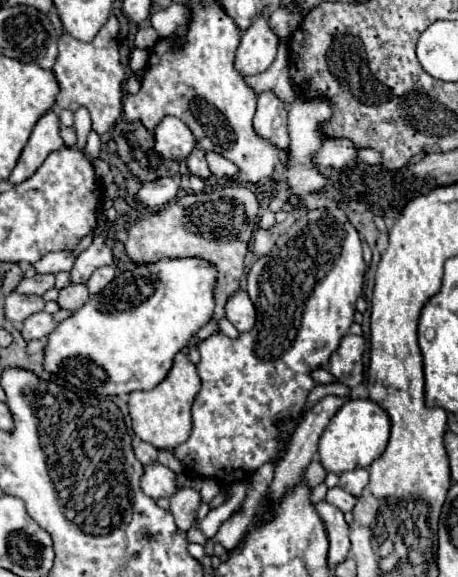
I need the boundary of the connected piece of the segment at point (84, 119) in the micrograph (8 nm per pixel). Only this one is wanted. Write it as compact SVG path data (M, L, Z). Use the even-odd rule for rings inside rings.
M79 108L75 112L75 124L73 124L73 128L77 132L77 148L83 150L85 144L87 144L87 136L93 130L91 128L91 114L89 114L87 108Z

